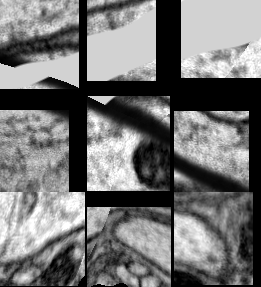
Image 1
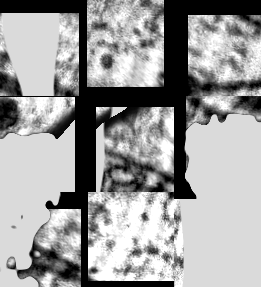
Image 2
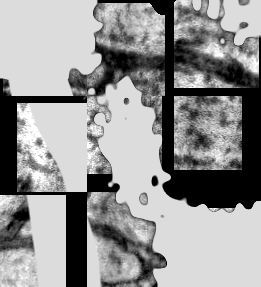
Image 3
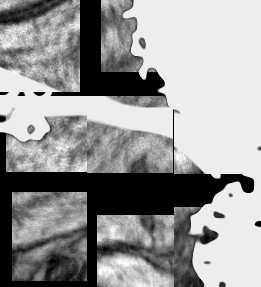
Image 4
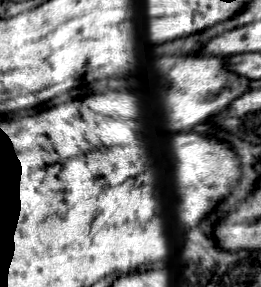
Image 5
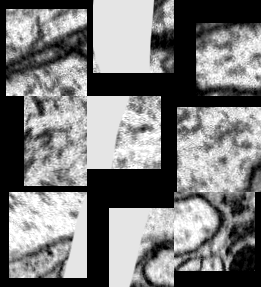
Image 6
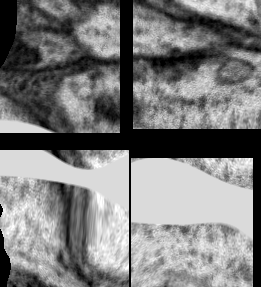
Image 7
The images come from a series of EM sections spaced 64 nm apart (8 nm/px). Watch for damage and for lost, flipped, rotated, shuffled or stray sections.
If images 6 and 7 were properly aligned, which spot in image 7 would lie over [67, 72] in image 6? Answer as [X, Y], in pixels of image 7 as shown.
[230, 56]

